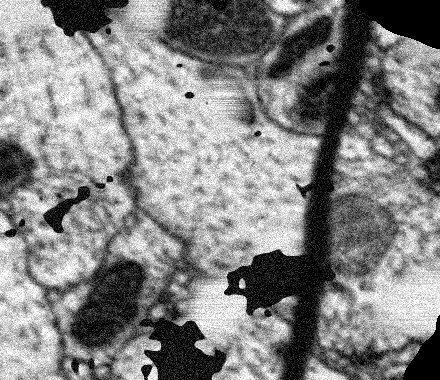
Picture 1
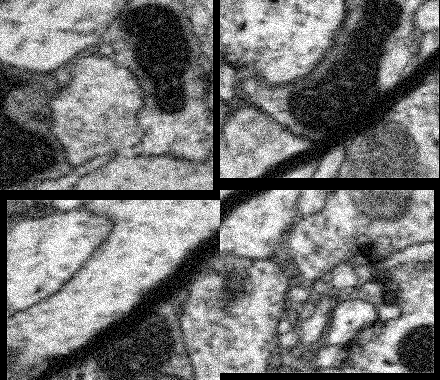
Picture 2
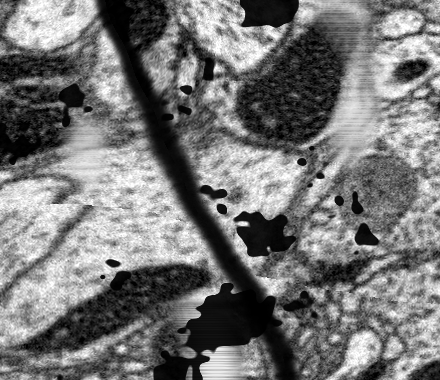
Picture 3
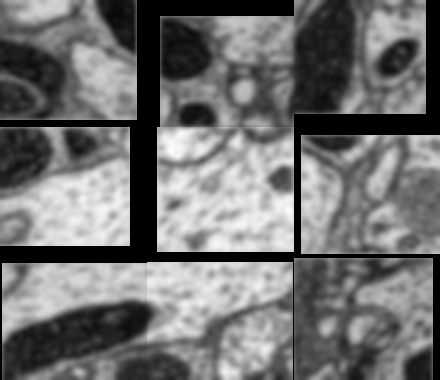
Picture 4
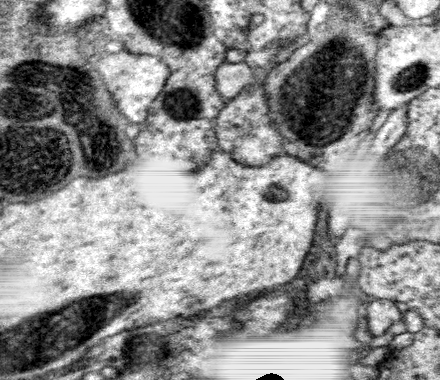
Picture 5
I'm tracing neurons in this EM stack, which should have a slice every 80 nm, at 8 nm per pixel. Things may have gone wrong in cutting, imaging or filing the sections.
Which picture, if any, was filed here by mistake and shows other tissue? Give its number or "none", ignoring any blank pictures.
none

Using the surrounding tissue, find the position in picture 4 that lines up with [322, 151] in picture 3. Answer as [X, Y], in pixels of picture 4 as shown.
[360, 162]

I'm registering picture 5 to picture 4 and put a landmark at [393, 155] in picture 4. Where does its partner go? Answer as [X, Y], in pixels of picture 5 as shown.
[384, 138]

